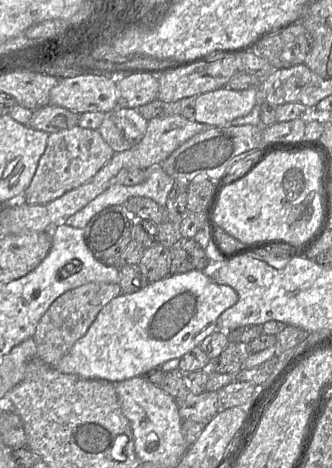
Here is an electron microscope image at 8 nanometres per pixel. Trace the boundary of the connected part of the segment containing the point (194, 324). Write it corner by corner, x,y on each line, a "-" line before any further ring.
202,270
169,274
135,293
120,294
112,299
100,310
86,334
73,345
55,368
64,374
105,380
113,384
134,377
144,377
149,372
160,369
164,363
180,359
199,346
208,335
218,331
218,318
237,301
238,294
234,289
217,284

